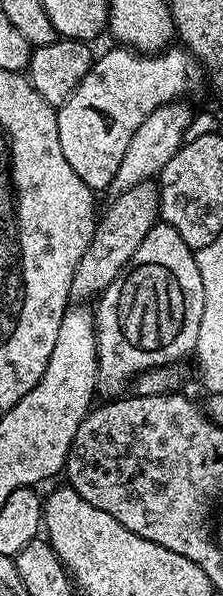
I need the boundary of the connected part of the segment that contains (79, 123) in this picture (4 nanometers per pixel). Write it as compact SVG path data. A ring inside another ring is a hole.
M114 48L91 63L91 71L81 80L81 84L69 96L63 106L58 107L57 132L61 136L61 152L65 152L65 160L69 160L69 168L89 189L102 192L111 185L113 176L117 176L117 168L121 168L121 159L125 157L125 148L129 148L129 140L133 140L133 132L145 124L145 120L157 108L167 102L174 102L184 97L187 86L195 82L196 59L186 49L168 48L158 52L140 52L130 48Z

